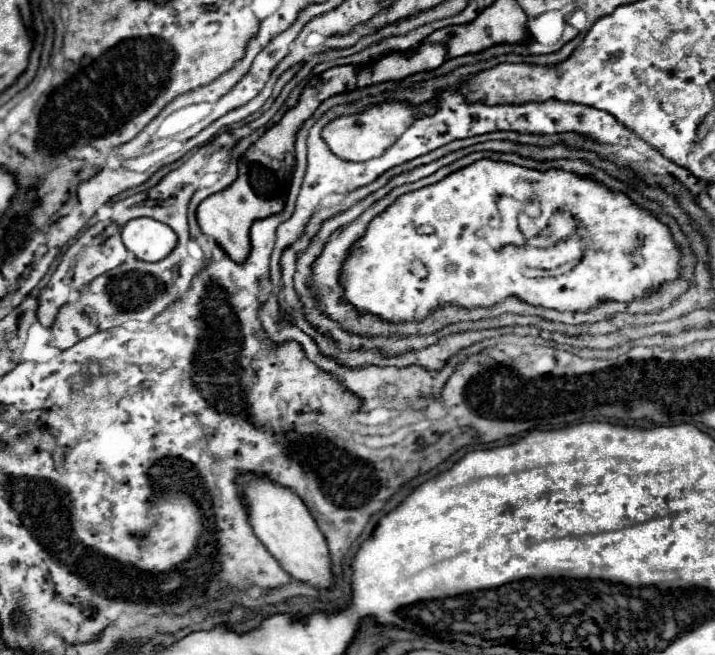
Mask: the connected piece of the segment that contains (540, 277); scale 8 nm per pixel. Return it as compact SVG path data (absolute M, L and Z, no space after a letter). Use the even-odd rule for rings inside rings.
M478 160L446 176L438 184L402 196L400 202L396 202L384 214L380 214L370 222L365 235L356 242L352 251L354 251L352 258L344 266L346 278L342 278L342 284L346 288L346 298L358 310L374 312L374 315L392 322L422 320L424 316L430 314L430 310L434 310L438 304L444 302L444 296L474 296L474 300L476 296L480 296L480 306L492 306L496 302L502 302L502 298L516 294L526 303L556 308L556 310L590 310L600 300L628 302L632 298L638 298L640 294L654 292L662 282L678 278L678 260L680 260L680 250L674 244L670 230L662 222L658 222L650 212L636 206L626 194L610 192L594 178L580 178L572 172L564 170L538 172L494 160ZM509 196L514 196L518 200L538 200L540 202L538 210L540 213L542 210L540 218L551 216L550 223L553 224L554 234L548 236L551 227L538 227L536 234L544 236L532 238L530 245L520 233L517 222L517 216L525 211L525 206L521 206L522 204ZM421 226L432 226L434 230L446 230L446 232L454 230L454 240L452 240L454 252L480 252L478 256L480 266L472 264L472 268L444 268L438 272L426 270L426 266L418 264L418 260L414 264L410 260L410 264L404 266L404 260L400 260L404 254L402 246L408 246L406 243L410 243L412 238L422 238L421 234L418 236L417 231L417 227ZM482 240L490 246L488 250L485 250L484 246L478 248ZM572 244L581 244L584 249L583 259L576 266L572 265L572 259L568 257L568 252L572 252Z

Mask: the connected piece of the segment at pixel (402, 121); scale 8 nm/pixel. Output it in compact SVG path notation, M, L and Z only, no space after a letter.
M386 102L380 106L372 106L362 114L336 118L322 130L322 138L326 140L326 144L330 146L330 150L336 156L340 156L344 160L352 160L352 162L366 162L370 158L380 156L386 148L390 148L396 142L396 138L412 124L412 120L416 116L418 116L416 108L412 108L408 104Z

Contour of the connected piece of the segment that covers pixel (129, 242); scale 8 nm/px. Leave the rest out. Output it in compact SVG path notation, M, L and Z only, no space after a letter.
M134 218L122 228L122 242L138 260L158 262L174 250L178 236L154 218Z

